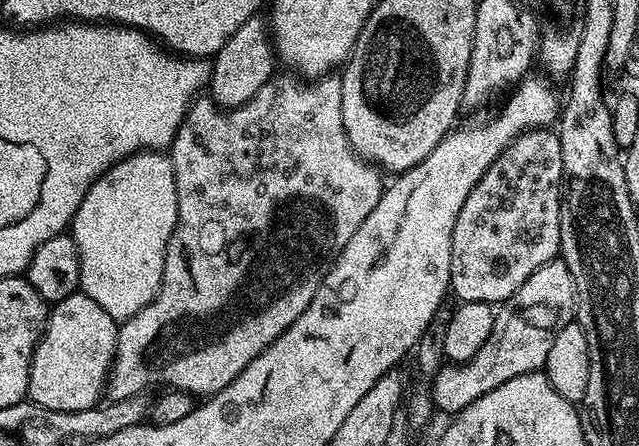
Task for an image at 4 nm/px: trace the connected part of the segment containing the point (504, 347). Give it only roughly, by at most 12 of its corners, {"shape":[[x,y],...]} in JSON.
{"shape":[[562,258],[498,305],[485,346],[443,364],[436,409],[465,410],[501,382],[540,371],[575,319]]}

